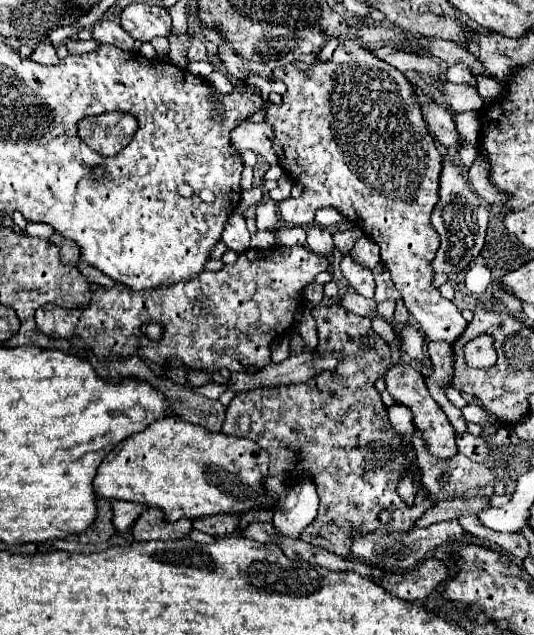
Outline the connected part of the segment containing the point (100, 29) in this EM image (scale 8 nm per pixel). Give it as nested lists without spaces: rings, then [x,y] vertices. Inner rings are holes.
[[[96,22],[94,24],[94,38],[102,44],[112,44],[120,50],[132,50],[132,36],[128,36],[128,32],[124,32],[124,28],[120,28],[120,24],[116,22]]]

